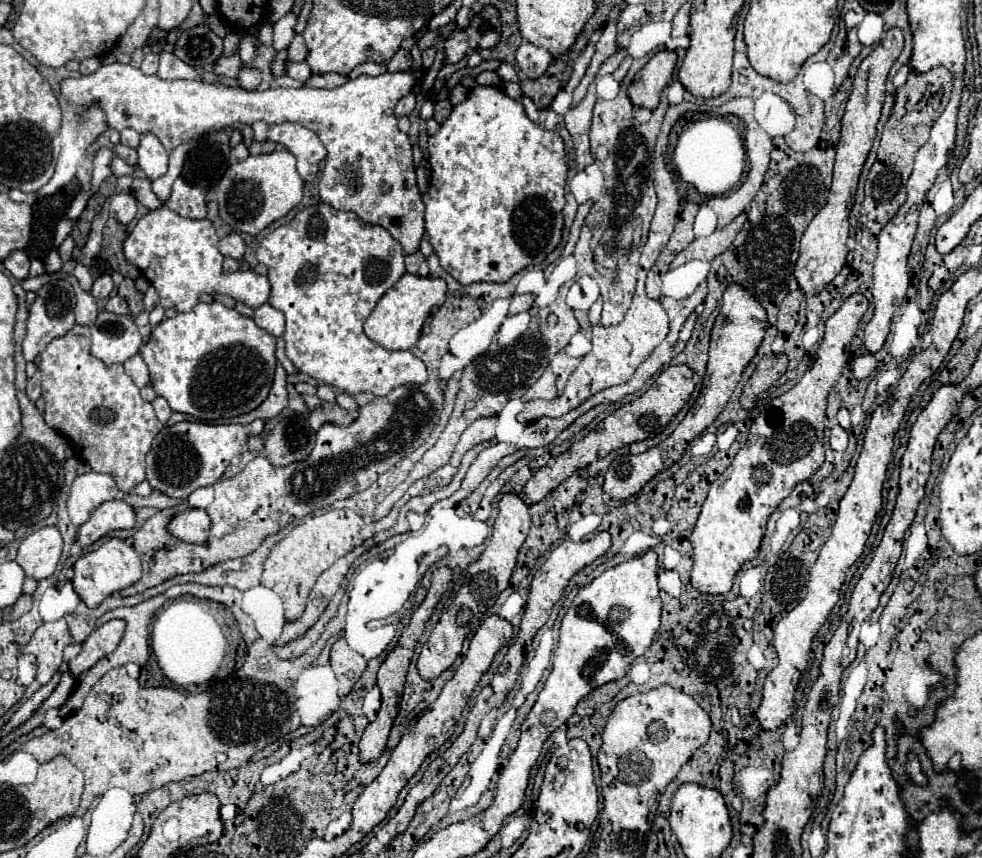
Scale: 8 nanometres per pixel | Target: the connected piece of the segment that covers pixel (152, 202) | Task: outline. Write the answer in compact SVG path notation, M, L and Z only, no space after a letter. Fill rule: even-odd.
M134 178L134 182L132 182L132 196L138 202L142 202L146 208L150 208L150 210L156 210L156 208L162 206L162 202L150 190L150 180L148 178Z

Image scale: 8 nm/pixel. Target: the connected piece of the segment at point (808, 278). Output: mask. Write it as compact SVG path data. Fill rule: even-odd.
M890 28L886 32L886 38L860 62L858 74L852 82L852 94L846 102L846 112L842 116L842 132L840 132L840 142L836 146L836 162L834 162L834 182L830 188L830 200L828 204L812 218L808 224L806 232L802 234L800 240L800 258L794 268L794 276L798 280L800 290L806 296L816 296L820 294L842 270L846 262L846 238L848 238L848 214L850 214L850 204L856 192L858 176L862 172L862 166L866 162L866 156L872 148L874 136L876 136L876 124L880 118L880 110L884 104L884 86L888 72L896 58L900 56L904 46L904 36L900 28Z

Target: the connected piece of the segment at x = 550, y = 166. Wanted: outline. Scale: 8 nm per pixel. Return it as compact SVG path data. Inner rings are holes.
M474 86L464 102L452 108L450 116L444 120L440 126L440 132L430 136L428 140L428 152L430 152L430 168L432 168L432 178L430 178L430 188L424 194L424 206L426 206L426 232L430 234L430 244L440 258L442 268L454 276L460 284L474 284L474 282L508 282L516 272L520 272L526 266L536 266L542 264L544 258L560 244L562 238L562 208L566 204L564 198L564 186L568 175L566 164L566 152L564 152L564 142L562 138L552 132L552 130L542 130L538 124L534 124L526 114L522 102L512 100L506 96L504 90L496 86Z

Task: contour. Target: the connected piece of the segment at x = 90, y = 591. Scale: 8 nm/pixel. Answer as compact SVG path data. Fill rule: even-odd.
M110 538L96 550L92 550L76 560L72 586L88 608L96 608L110 594L120 592L120 590L132 586L134 582L138 582L140 576L142 576L142 564L140 564L140 556L136 554L136 550L132 546L128 546L124 540Z

